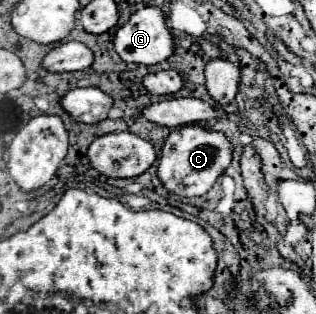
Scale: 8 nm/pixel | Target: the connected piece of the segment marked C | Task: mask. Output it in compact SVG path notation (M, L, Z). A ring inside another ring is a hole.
M190 124L174 130L166 138L166 144L162 148L162 156L158 162L158 178L166 190L178 196L202 196L212 188L218 176L224 174L230 162L232 162L232 144L224 132Z

